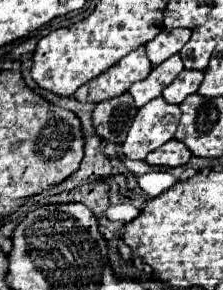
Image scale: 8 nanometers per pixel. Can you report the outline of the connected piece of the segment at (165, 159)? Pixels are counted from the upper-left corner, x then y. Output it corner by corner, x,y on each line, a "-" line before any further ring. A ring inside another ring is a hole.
172,139
172,141
166,141
160,149
156,149
156,153
148,153
146,163
148,165
178,167
178,165
186,165
190,157
192,157
190,149
182,141

